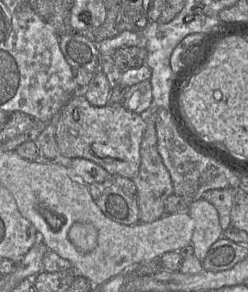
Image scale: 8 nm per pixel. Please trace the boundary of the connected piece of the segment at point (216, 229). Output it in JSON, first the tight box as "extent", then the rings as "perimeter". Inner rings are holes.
{"extent":[187,198,224,262],"perimeter":[[[200,198],[189,203],[187,212],[195,221],[191,239],[194,256],[202,262],[210,247],[224,233],[219,222],[218,211],[212,203]]]}

